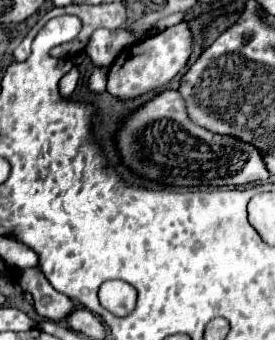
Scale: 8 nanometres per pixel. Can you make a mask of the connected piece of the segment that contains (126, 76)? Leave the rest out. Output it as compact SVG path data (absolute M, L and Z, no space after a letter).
M180 23L158 35L144 37L142 43L134 43L134 47L122 51L110 65L106 91L120 101L138 99L140 95L146 95L148 91L164 87L168 81L172 81L184 69L190 55L192 55L192 31L188 29L188 23Z

